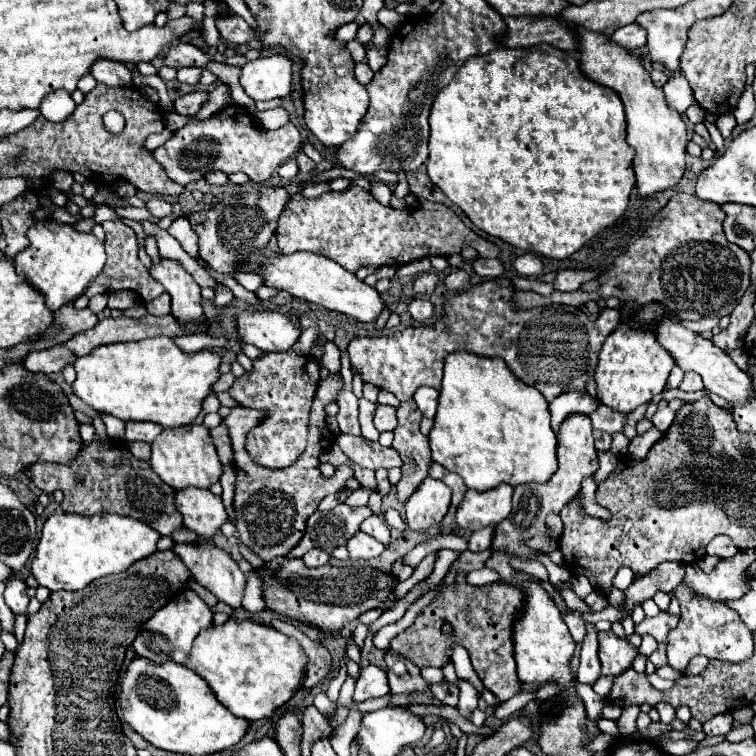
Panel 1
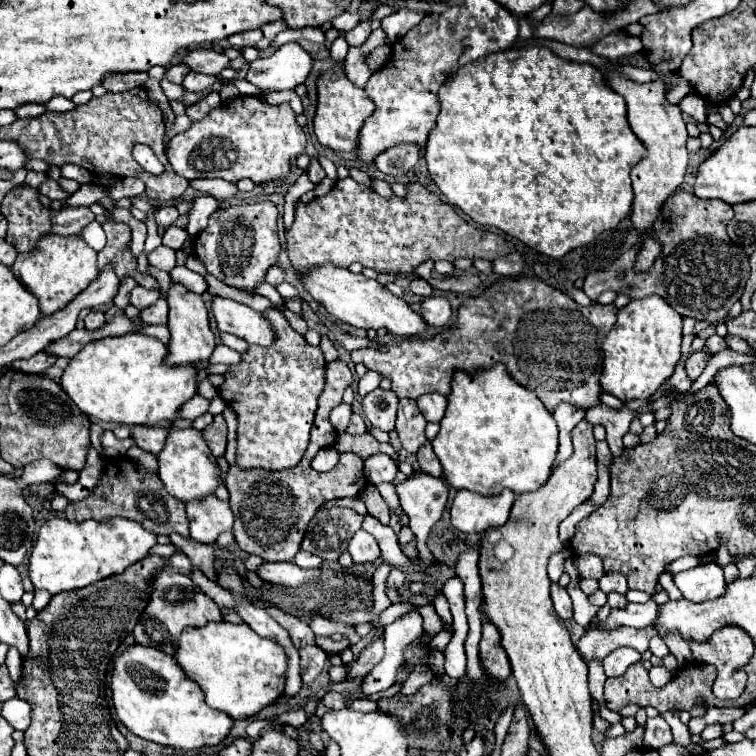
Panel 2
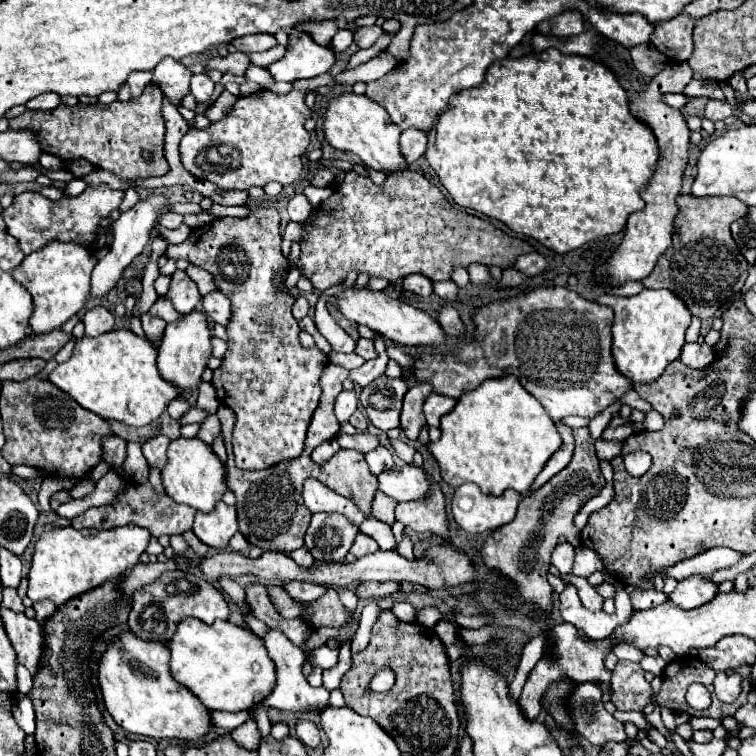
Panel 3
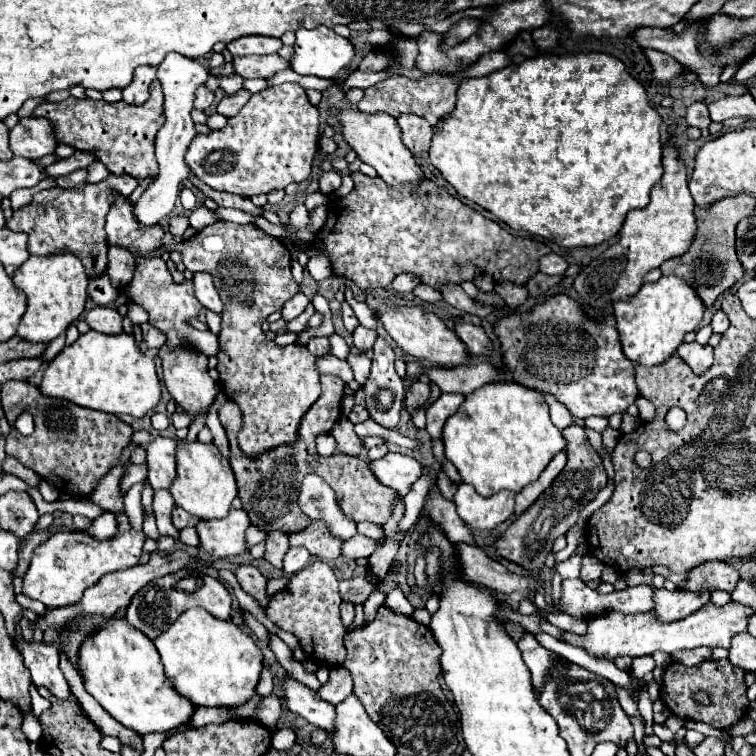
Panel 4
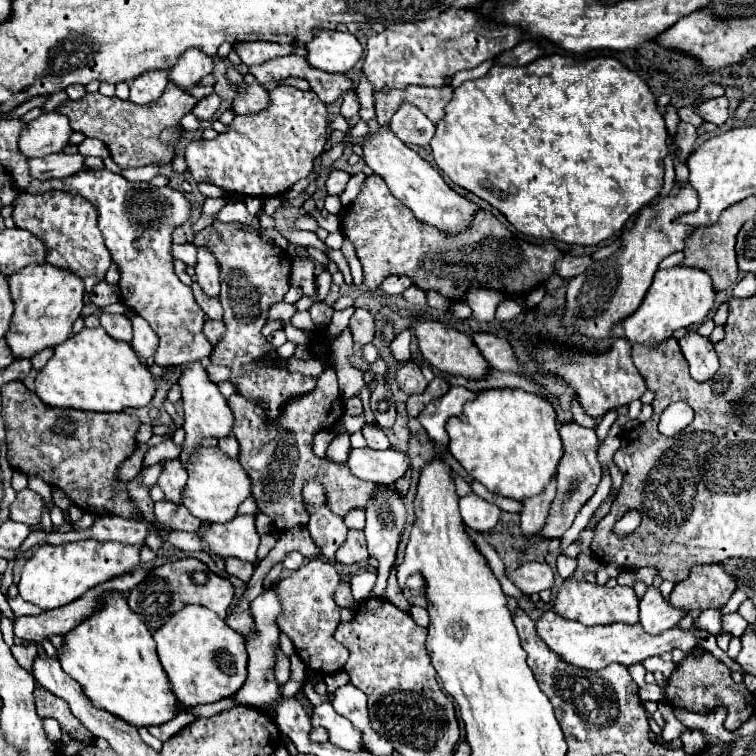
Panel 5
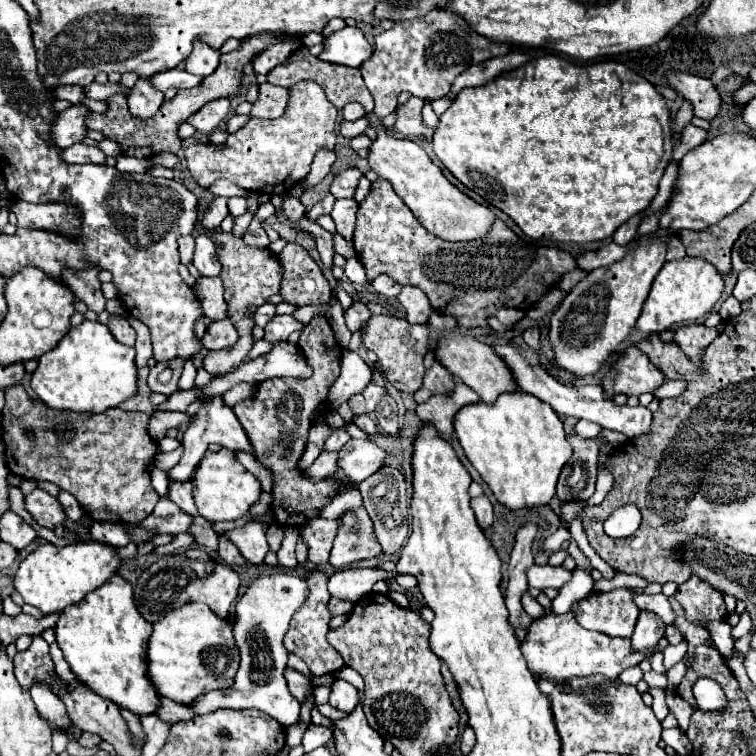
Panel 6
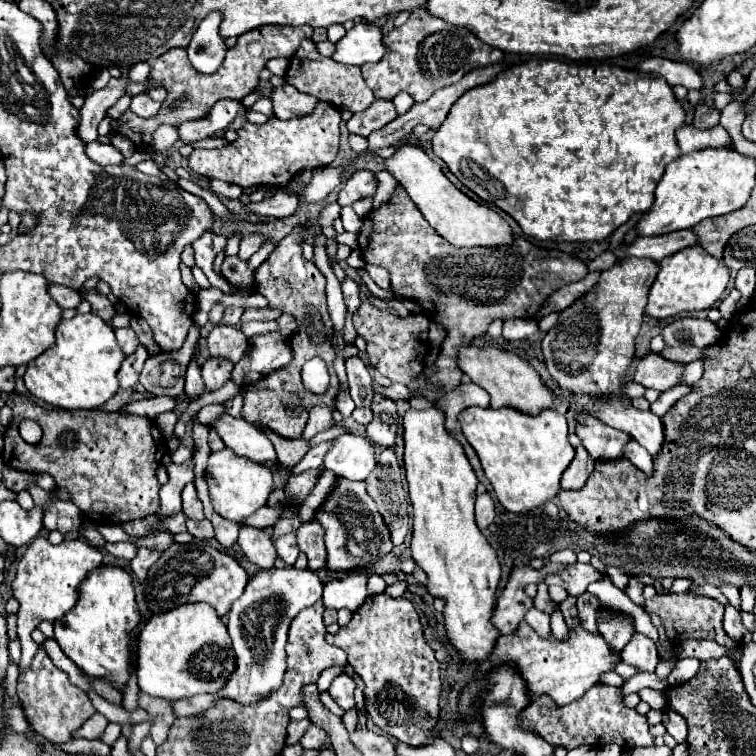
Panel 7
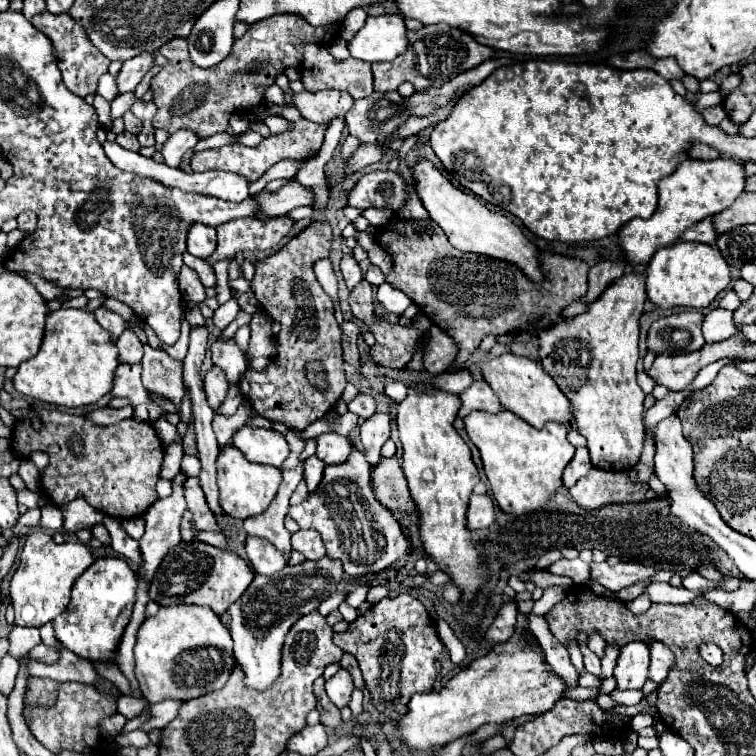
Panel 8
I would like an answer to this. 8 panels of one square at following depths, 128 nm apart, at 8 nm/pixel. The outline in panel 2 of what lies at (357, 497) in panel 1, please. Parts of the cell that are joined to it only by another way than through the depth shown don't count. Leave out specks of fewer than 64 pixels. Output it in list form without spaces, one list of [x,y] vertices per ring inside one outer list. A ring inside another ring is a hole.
[[[338,498],[338,500],[332,500],[332,502],[324,504],[324,506],[326,506],[326,508],[332,508],[332,506],[346,506],[346,508],[352,508],[352,510],[356,510],[358,514],[366,516],[366,506],[364,506],[364,502],[362,502],[360,498]]]

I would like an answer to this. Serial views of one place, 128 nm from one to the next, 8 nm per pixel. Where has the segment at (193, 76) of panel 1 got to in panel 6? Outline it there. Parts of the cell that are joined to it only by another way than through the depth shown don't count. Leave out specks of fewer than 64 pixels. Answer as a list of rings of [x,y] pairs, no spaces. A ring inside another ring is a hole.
[[[218,98],[218,100],[212,100],[212,104],[206,104],[202,106],[196,114],[192,114],[188,118],[188,122],[198,130],[198,132],[204,132],[204,134],[210,134],[214,132],[220,122],[226,120],[230,112],[230,102],[228,98]]]

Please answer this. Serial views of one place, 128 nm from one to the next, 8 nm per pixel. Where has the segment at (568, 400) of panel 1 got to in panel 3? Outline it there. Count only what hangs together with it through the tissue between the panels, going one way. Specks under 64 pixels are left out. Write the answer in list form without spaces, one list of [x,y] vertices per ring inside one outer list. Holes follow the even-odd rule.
[[[556,422],[556,428],[562,436],[562,446],[558,452],[554,452],[554,456],[548,460],[548,464],[544,466],[544,470],[538,474],[532,490],[540,488],[542,484],[546,484],[554,474],[558,474],[560,470],[564,470],[568,466],[568,462],[572,460],[572,452],[574,452],[574,436],[572,436],[572,428],[568,428],[564,422]]]

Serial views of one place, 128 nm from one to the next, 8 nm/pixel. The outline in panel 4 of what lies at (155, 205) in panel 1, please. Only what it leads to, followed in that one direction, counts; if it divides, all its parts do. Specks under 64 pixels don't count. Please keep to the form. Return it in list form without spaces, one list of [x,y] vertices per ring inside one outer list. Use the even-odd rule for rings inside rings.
[[[180,214],[180,216],[172,216],[170,222],[168,222],[168,232],[172,236],[182,236],[188,228],[188,216],[186,214]]]

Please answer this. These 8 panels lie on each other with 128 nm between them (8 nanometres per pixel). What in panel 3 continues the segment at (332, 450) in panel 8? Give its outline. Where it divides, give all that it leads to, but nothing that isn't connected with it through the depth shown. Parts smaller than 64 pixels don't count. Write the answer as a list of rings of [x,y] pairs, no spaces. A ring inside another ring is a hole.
[[[412,464],[400,466],[400,470],[382,472],[378,476],[380,490],[394,498],[396,502],[412,502],[424,500],[430,492],[430,482],[422,468],[414,468]]]

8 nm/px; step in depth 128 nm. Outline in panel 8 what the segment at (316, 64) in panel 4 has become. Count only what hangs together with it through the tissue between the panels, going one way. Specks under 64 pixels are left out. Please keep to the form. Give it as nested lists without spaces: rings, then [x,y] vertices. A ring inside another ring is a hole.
[[[370,16],[358,34],[348,42],[350,56],[364,62],[390,62],[400,52],[406,52],[408,38],[404,18],[394,16]]]

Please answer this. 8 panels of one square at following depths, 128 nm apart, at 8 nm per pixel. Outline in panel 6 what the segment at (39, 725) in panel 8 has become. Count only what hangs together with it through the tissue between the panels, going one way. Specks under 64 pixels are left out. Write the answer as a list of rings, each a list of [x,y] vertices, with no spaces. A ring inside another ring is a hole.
[[[40,636],[32,640],[32,646],[26,652],[16,652],[14,656],[16,666],[16,678],[22,688],[32,688],[36,680],[42,680],[44,684],[62,684],[58,674],[54,672],[54,664],[48,654],[48,644]]]

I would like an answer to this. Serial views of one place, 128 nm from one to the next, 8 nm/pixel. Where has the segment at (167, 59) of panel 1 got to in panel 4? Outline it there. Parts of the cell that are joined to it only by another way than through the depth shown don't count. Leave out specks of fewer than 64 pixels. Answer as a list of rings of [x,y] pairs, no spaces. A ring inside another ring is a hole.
[[[278,54],[270,56],[236,56],[232,60],[234,74],[242,78],[270,78],[276,72],[288,68],[288,60]]]

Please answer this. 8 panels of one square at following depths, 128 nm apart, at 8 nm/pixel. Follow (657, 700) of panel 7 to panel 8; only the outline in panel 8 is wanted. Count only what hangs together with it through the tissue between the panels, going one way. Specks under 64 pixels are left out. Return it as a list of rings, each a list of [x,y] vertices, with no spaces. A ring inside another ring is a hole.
[[[614,690],[612,698],[624,706],[634,706],[640,704],[640,700],[644,698],[642,690]]]

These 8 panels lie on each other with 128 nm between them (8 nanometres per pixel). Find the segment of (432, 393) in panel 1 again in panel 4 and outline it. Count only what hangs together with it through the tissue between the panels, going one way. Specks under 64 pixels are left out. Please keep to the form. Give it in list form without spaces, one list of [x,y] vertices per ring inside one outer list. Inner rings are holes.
[[[440,394],[438,400],[434,400],[428,408],[426,408],[426,432],[432,438],[440,438],[442,436],[442,426],[444,422],[456,414],[456,410],[460,408],[460,404],[464,402],[464,394]]]

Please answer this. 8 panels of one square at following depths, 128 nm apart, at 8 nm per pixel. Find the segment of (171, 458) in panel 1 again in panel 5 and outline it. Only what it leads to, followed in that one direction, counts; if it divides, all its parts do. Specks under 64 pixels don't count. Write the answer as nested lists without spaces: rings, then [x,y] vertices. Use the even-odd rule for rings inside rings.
[[[218,446],[214,448],[196,448],[186,462],[188,482],[182,490],[182,504],[190,510],[192,516],[202,522],[228,522],[236,516],[240,502],[250,496],[250,480],[248,474],[240,468],[238,460],[232,460]]]

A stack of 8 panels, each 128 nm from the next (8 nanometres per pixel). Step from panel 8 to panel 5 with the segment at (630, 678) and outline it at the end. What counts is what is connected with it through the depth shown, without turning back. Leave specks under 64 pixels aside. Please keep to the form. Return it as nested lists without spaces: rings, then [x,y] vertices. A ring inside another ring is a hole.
[[[648,586],[640,600],[640,624],[648,634],[660,634],[674,628],[688,612],[672,606],[660,592],[660,588]]]

